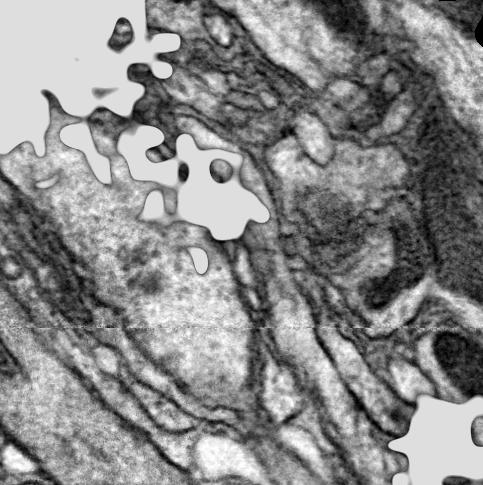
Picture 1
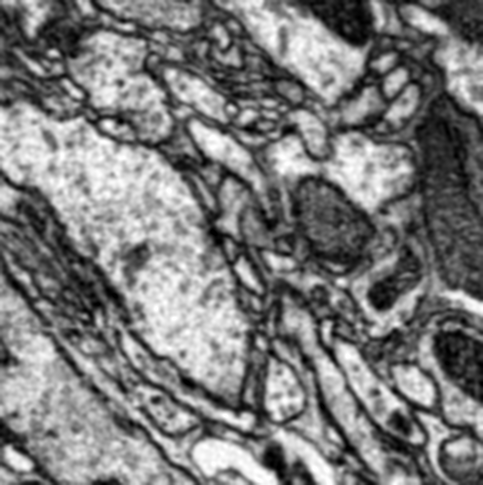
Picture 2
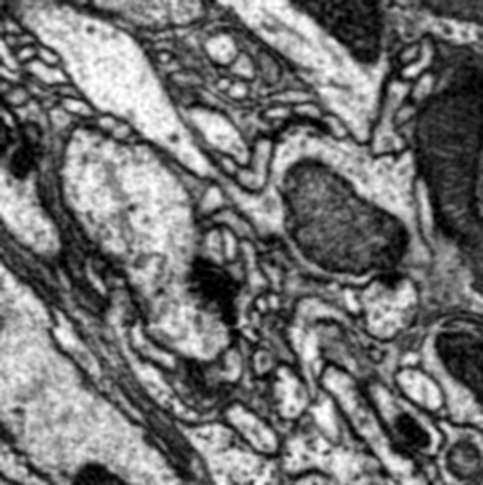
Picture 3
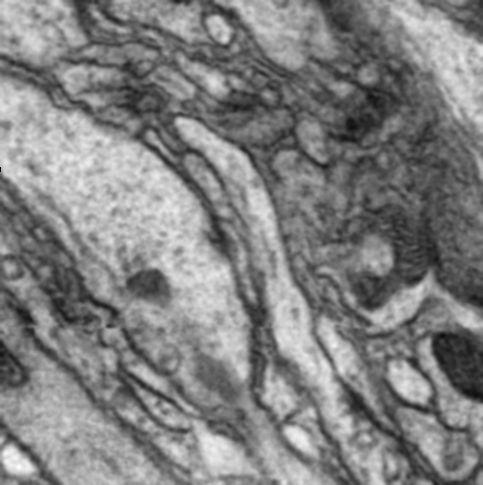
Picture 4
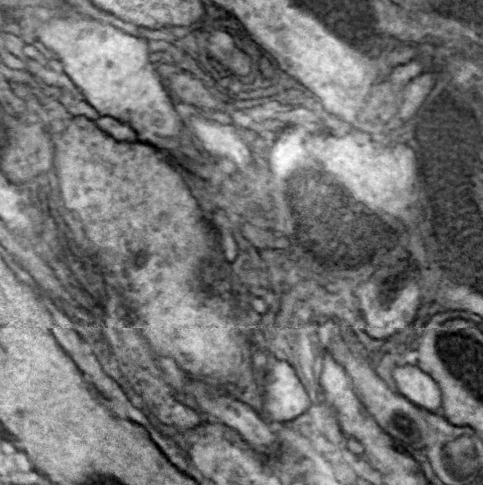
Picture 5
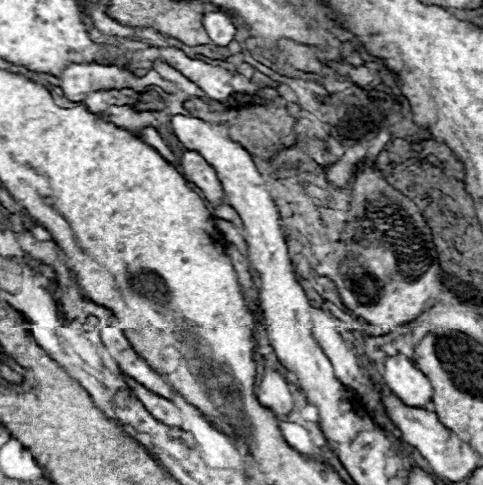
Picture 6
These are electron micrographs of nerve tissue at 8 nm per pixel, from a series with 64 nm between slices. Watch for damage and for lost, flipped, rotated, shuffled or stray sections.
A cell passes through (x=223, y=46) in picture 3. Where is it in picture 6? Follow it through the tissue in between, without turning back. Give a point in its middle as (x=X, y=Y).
(x=218, y=25)

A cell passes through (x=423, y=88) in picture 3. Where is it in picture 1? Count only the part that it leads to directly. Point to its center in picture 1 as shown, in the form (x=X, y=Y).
(x=397, y=112)

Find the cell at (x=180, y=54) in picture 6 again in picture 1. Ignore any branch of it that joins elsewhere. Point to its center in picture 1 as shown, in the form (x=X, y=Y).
(x=218, y=84)

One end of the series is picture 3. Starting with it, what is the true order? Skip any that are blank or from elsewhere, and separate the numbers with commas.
3, 5, 2, 1, 4, 6

